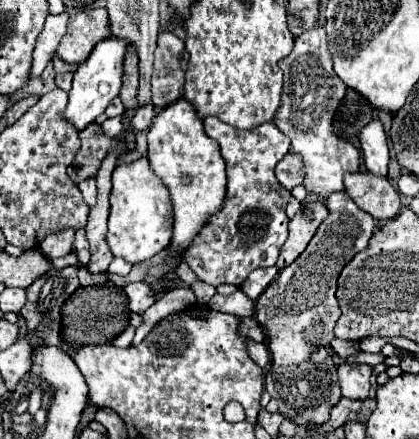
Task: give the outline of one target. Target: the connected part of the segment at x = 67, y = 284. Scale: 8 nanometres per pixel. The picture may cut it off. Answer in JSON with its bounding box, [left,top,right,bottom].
[21,267,79,351]

